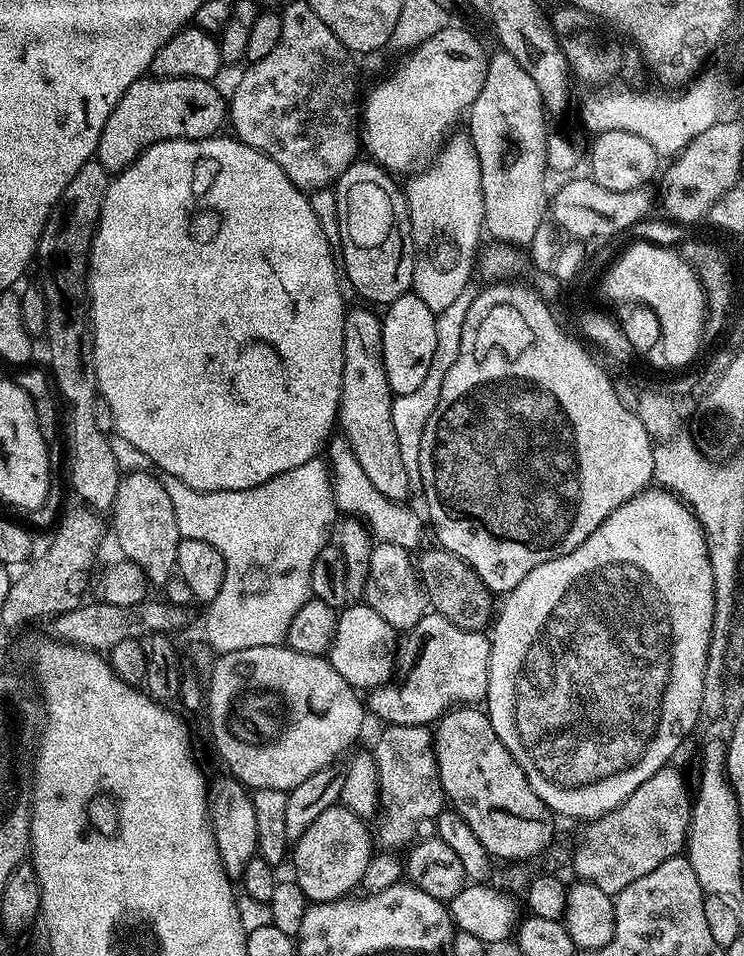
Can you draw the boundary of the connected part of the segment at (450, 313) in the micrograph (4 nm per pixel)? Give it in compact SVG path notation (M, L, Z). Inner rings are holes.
M473 278L470 282L466 282L466 286L457 295L452 305L436 313L438 346L434 346L434 362L430 362L430 371L418 386L418 390L413 390L411 394L392 397L394 434L398 437L398 447L402 453L402 462L405 463L406 472L410 474L414 484L420 481L420 451L422 450L422 434L426 434L426 422L430 422L440 401L442 382L446 382L446 374L458 358L458 350L462 346L462 325L466 323L466 314L470 311L470 306L474 306L474 298L478 298L481 291L482 284L479 284L479 279Z

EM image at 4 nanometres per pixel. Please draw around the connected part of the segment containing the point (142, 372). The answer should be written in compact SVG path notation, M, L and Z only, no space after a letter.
M217 134L206 140L163 140L154 146L147 148L143 154L129 168L123 168L121 172L115 173L109 179L108 189L104 195L100 220L96 224L96 235L92 237L92 247L88 250L88 302L90 305L90 318L92 326L98 326L98 334L106 334L106 340L122 340L122 386L118 386L116 396L105 394L102 397L110 406L110 414L114 414L115 435L126 438L130 446L140 453L145 461L153 460L164 476L173 476L186 486L190 486L199 492L225 492L226 490L246 490L274 478L278 474L286 474L286 470L294 470L294 466L302 466L302 462L310 462L321 455L322 449L327 445L334 429L338 424L338 413L340 410L340 395L342 394L342 370L344 369L344 318L346 315L346 301L338 290L338 278L341 273L338 271L337 257L330 250L330 242L326 242L326 234L322 234L322 226L318 226L318 218L310 206L308 196L301 189L286 178L282 166L274 162L266 154L254 150L243 144L241 140L231 135Z

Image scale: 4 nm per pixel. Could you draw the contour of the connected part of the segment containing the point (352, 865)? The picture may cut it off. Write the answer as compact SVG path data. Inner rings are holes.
M337 802L330 810L322 810L314 818L306 834L294 842L290 852L290 865L296 873L294 879L302 886L302 894L313 904L325 904L331 900L343 900L352 887L361 883L366 866L374 855L374 840L365 817L354 814Z

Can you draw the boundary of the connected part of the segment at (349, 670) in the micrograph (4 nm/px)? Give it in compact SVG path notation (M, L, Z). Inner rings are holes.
M352 602L336 617L336 633L326 658L353 688L371 690L391 679L397 643L397 629L392 628L376 608L367 602Z

